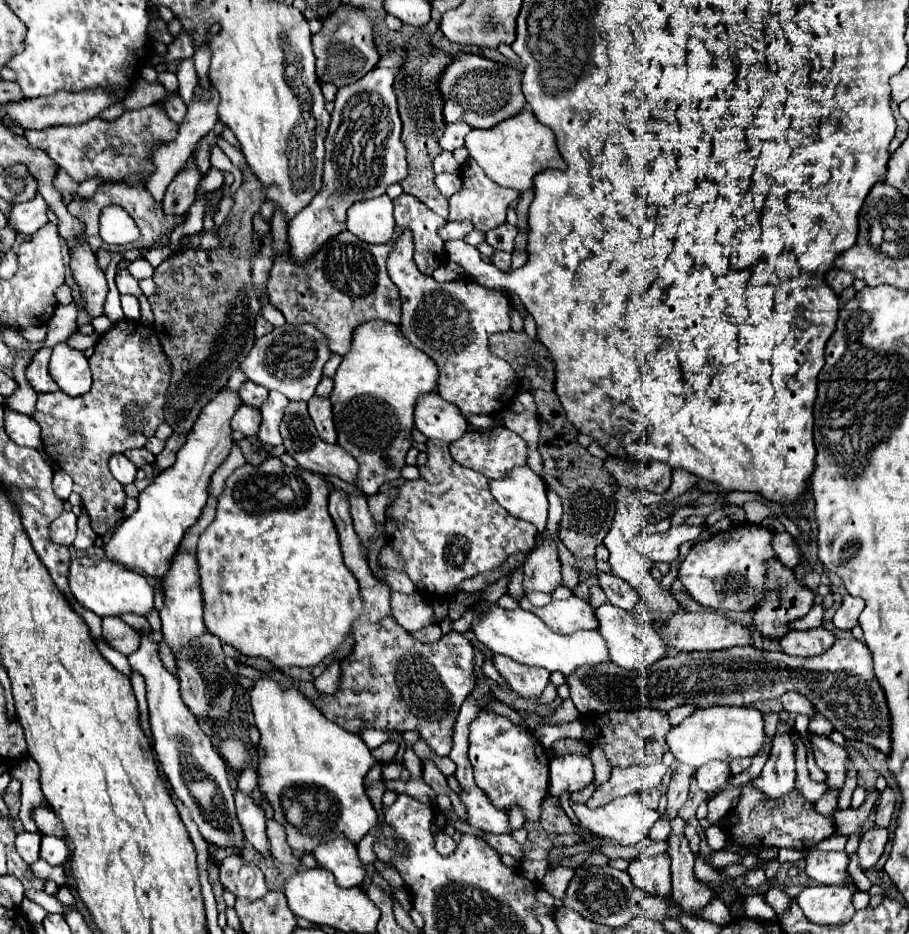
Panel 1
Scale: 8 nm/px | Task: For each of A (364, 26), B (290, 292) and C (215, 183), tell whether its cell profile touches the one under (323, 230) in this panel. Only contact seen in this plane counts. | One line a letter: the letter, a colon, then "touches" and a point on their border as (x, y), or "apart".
A: touches (358, 79)
B: touches (315, 252)
C: apart

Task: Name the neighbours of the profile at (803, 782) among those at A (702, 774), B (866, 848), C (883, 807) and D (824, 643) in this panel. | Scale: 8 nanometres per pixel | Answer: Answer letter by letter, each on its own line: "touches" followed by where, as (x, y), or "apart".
A: apart
B: apart
C: apart
D: apart

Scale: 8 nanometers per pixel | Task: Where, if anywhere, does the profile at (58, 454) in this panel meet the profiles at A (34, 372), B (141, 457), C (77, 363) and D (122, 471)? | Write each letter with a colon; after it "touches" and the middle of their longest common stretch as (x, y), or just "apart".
A: touches (48, 392)
B: touches (133, 448)
C: touches (91, 384)
D: touches (111, 472)

